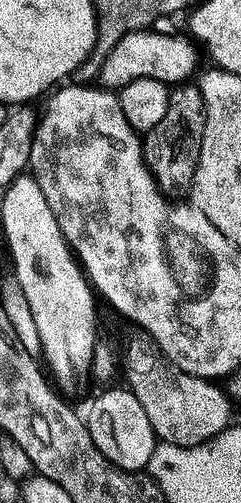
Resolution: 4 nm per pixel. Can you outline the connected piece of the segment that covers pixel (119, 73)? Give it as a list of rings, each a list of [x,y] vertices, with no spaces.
[[[156,31],[136,32],[128,35],[109,55],[99,77],[100,85],[108,91],[117,92],[131,82],[143,80],[161,81],[179,86],[191,80],[199,62],[198,47],[186,37],[155,34]]]

